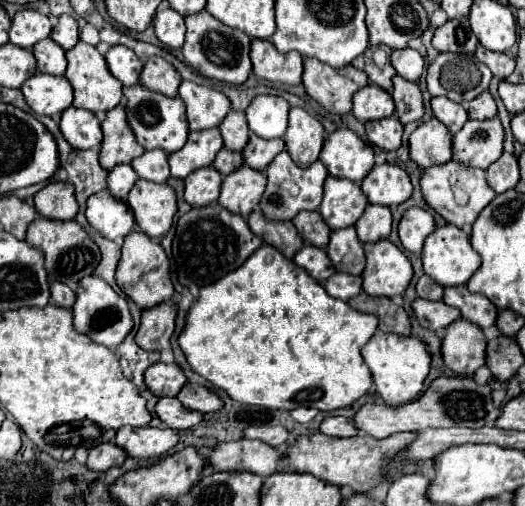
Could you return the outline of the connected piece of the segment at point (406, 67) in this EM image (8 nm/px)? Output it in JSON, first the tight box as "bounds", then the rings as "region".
{"bounds":[391,48,425,82],"region":[[[403,48],[403,50],[393,50],[391,54],[391,64],[395,66],[397,74],[411,80],[411,82],[417,82],[419,76],[423,74],[423,68],[425,68],[425,60],[423,56],[413,50],[413,48]]]}

